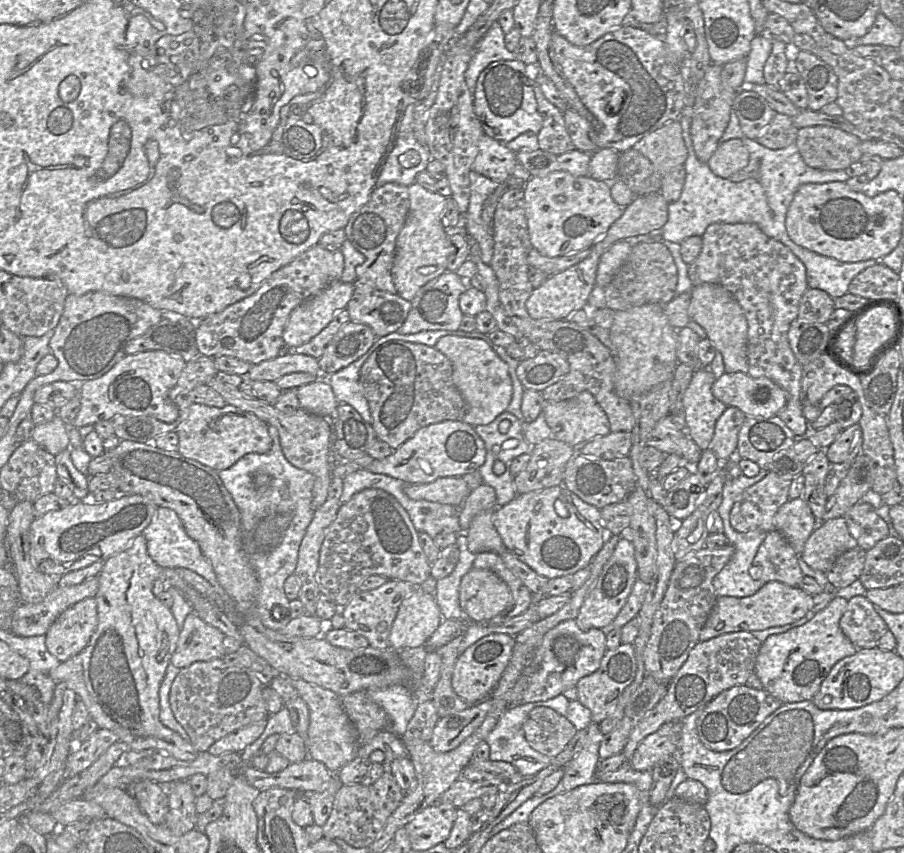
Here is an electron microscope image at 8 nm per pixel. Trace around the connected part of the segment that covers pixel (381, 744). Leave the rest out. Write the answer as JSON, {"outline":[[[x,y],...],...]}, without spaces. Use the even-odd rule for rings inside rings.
{"outline":[[[390,730],[378,732],[368,743],[360,745],[357,756],[360,758],[368,757],[375,750],[381,750],[385,755],[384,770],[390,770],[393,760],[408,757],[405,745],[401,737],[395,735]]]}

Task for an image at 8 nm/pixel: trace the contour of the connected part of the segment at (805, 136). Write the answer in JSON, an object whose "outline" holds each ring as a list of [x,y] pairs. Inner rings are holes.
{"outline":[[[830,126],[800,128],[796,144],[804,162],[816,170],[845,170],[863,158],[859,138]]]}

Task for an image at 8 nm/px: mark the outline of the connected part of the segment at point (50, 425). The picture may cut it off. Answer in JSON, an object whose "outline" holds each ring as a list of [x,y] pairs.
{"outline":[[[58,415],[50,422],[35,425],[31,439],[54,456],[71,448],[68,426]]]}

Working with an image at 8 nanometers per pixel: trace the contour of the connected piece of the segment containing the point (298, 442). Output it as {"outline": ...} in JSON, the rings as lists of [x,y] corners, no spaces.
{"outline":[[[215,377],[207,385],[218,392],[227,404],[233,405],[243,411],[253,413],[267,425],[273,425],[278,429],[280,444],[285,458],[295,467],[311,473],[314,478],[312,490],[312,507],[320,508],[326,501],[328,490],[332,480],[332,466],[330,465],[331,420],[329,418],[309,413],[301,408],[293,413],[283,413],[273,405],[259,399],[250,399],[243,395],[242,391],[230,384],[225,384]]]}

